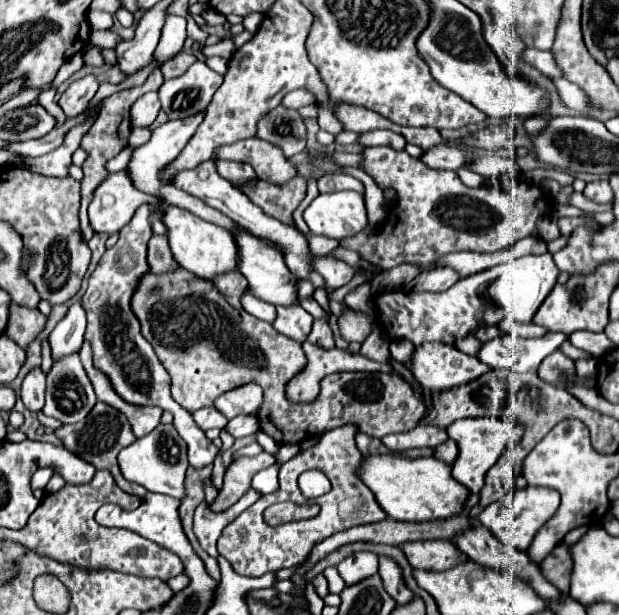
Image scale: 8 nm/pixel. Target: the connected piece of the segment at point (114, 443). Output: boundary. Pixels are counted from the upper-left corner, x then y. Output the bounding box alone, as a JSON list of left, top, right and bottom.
[55,402,147,498]

